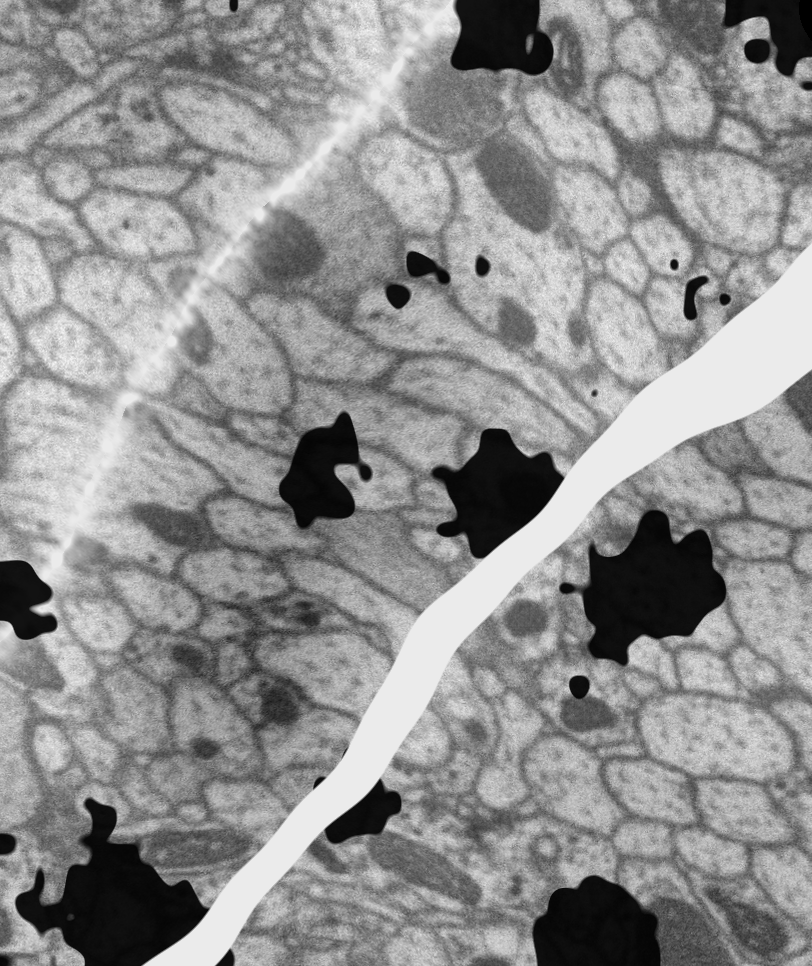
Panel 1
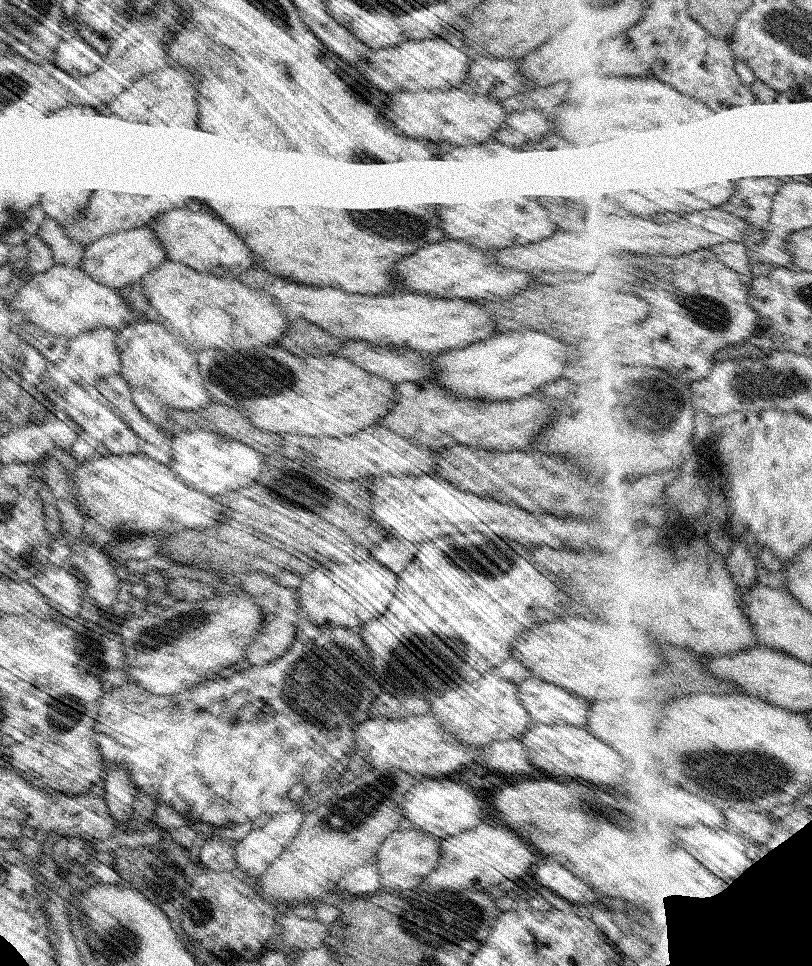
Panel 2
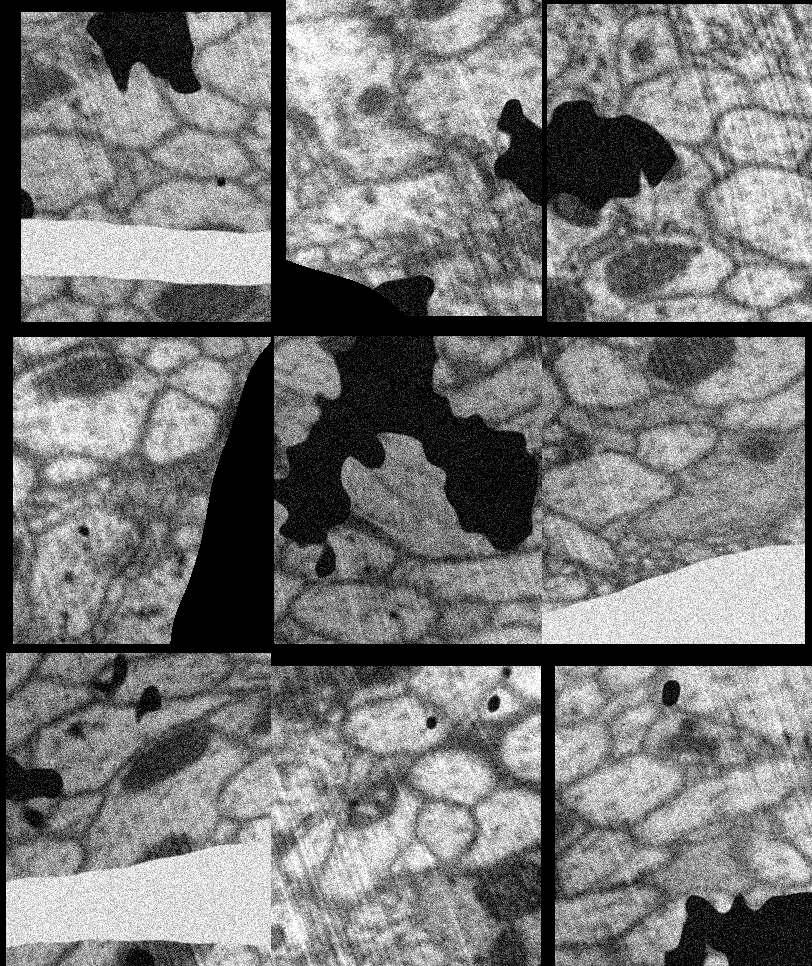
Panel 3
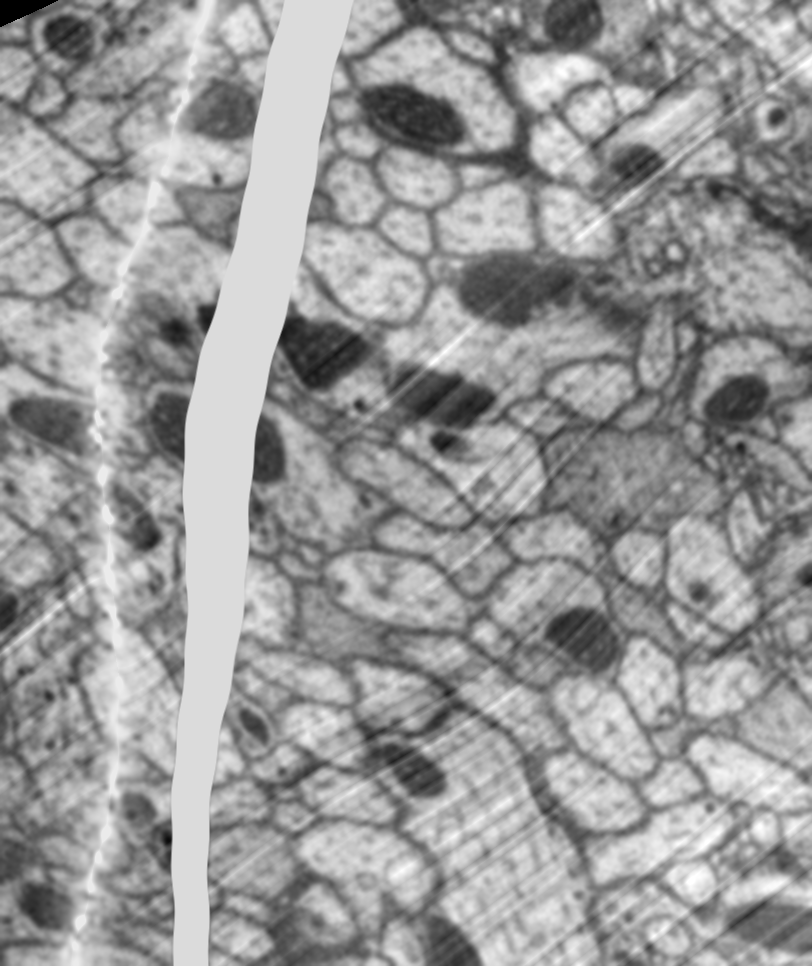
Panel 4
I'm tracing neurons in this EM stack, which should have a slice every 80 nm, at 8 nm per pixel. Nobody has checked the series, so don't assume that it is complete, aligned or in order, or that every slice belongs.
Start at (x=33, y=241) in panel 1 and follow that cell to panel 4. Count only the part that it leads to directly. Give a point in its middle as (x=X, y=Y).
(x=679, y=781)

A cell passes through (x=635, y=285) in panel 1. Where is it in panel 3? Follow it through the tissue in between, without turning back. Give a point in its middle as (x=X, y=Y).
(x=31, y=285)

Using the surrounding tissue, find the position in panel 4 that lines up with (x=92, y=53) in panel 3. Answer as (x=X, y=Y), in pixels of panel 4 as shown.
(x=167, y=328)

